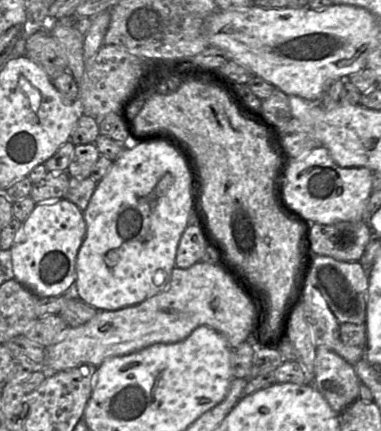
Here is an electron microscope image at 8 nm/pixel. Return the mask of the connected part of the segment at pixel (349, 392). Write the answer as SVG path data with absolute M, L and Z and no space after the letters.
M318 347L312 384L333 411L341 413L359 398L361 382L355 368L326 347Z

